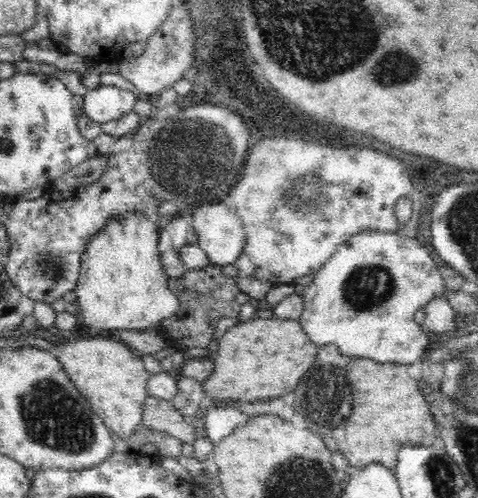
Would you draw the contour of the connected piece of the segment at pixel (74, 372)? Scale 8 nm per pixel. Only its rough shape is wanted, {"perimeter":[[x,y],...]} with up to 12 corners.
{"perimeter":[[122,341],[66,342],[57,358],[122,438],[143,421],[151,373]]}

